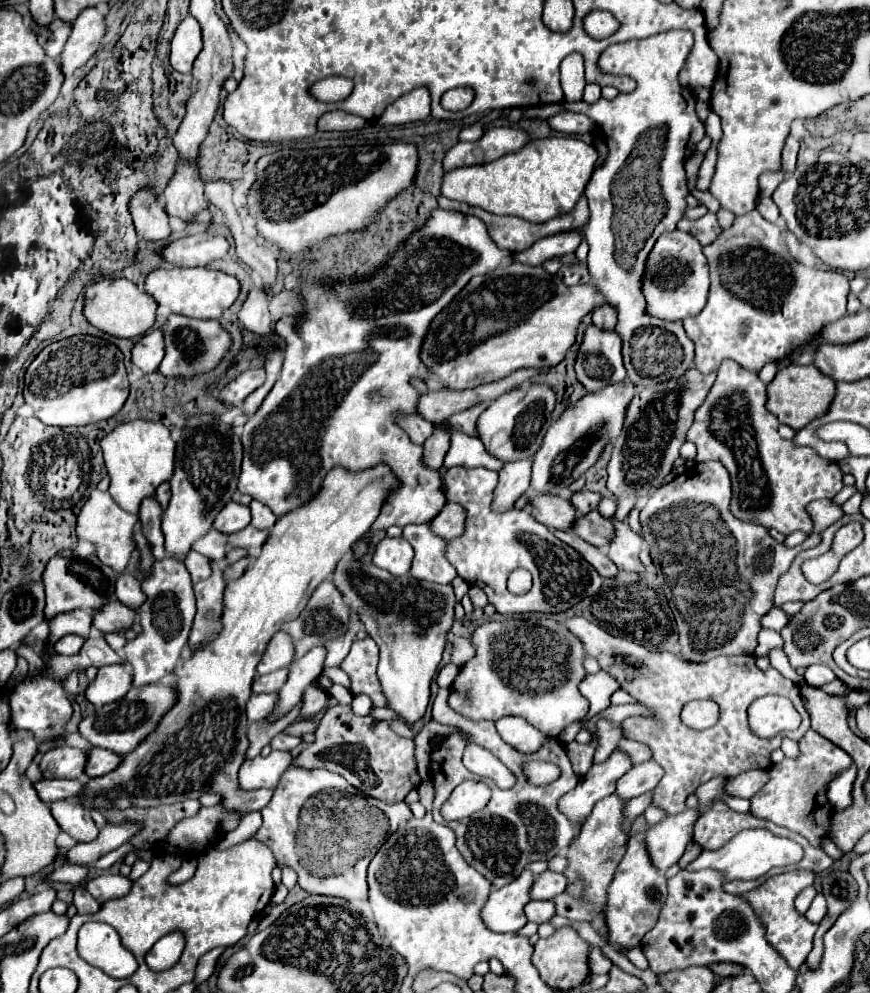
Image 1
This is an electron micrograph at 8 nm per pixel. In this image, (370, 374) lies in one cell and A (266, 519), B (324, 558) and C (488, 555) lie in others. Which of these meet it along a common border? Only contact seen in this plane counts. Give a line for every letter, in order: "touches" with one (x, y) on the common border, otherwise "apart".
A: touches (267, 506)
B: touches (349, 470)
C: touches (444, 493)

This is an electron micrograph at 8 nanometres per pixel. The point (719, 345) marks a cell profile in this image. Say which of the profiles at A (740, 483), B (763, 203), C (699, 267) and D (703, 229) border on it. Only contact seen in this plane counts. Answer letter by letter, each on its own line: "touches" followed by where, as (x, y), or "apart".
A: touches (738, 365)
B: touches (765, 217)
C: touches (708, 288)
D: touches (713, 239)

